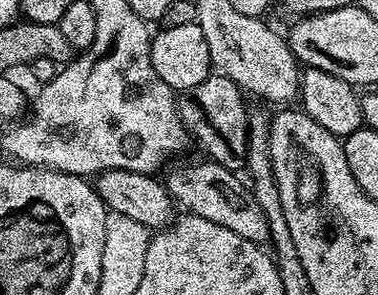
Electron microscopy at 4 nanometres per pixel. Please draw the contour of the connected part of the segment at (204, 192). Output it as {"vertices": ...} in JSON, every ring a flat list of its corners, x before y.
{"vertices":[[182,161,171,162,165,168,164,182,166,192,183,212,204,217,207,221,216,221,216,225,224,225,224,229,232,229,232,233,240,233,240,237,259,245,269,240,270,234,268,225,264,221,264,213,260,205,256,205,249,186,243,180,241,183,235,172,213,161,178,162]]}

